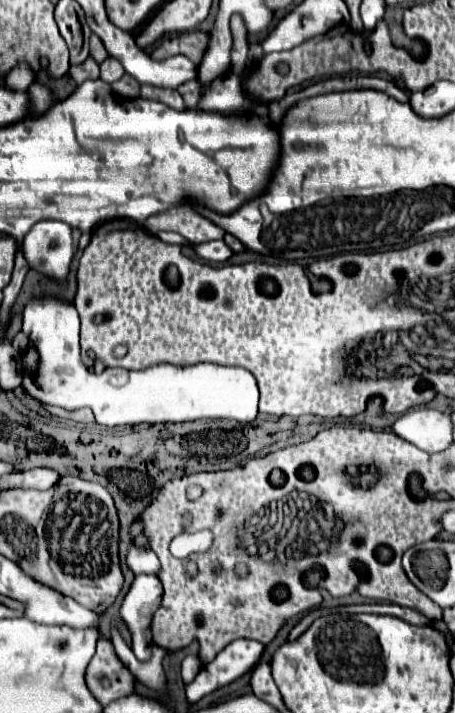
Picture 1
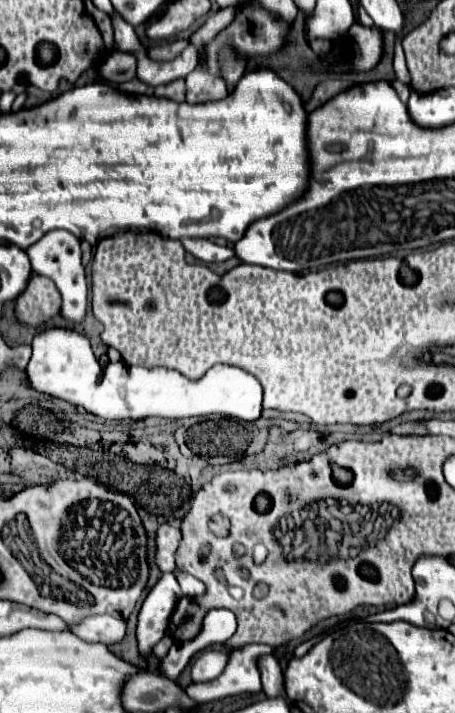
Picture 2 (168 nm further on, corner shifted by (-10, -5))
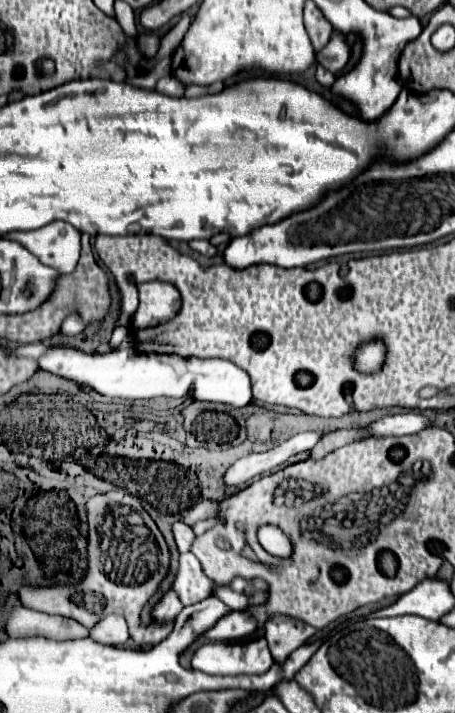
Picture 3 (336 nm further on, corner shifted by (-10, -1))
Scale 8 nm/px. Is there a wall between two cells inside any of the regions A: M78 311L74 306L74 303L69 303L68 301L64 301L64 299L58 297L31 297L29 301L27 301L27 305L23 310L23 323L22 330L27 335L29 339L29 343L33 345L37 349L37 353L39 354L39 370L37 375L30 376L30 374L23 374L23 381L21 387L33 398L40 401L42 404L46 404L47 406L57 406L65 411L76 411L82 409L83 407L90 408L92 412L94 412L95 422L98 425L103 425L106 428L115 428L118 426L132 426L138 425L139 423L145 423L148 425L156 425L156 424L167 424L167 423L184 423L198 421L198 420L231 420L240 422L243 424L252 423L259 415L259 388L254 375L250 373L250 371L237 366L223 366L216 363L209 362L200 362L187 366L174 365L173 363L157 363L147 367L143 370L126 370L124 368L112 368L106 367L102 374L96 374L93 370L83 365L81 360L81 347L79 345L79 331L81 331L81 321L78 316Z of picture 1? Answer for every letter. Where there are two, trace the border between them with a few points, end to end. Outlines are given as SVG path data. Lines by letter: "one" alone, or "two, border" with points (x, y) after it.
A: one

